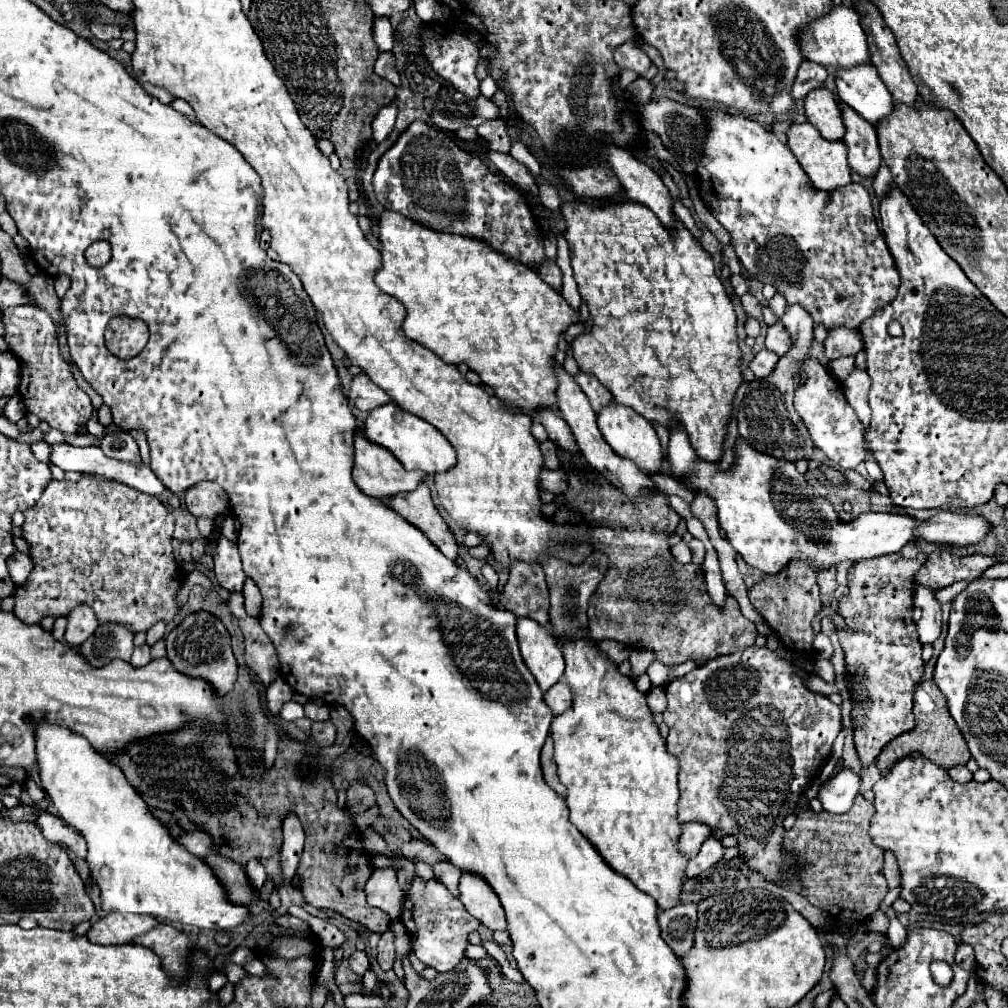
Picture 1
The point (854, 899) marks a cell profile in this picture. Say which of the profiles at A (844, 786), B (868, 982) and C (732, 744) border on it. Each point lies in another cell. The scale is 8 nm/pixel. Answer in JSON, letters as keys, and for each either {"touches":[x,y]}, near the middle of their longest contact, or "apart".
{"A":{"touches":[845,811]},"B":"apart","C":{"touches":[781,847]}}

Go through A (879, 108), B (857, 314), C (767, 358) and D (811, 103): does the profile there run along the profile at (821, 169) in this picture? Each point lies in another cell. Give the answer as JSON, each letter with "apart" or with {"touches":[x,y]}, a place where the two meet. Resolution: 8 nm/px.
{"A":"apart","B":{"touches":[808,176]},"C":"apart","D":{"touches":[820,133]}}

